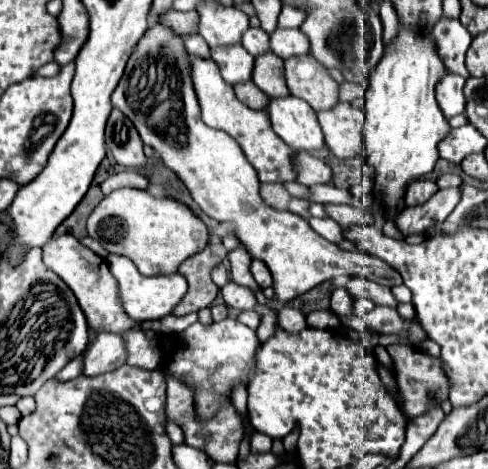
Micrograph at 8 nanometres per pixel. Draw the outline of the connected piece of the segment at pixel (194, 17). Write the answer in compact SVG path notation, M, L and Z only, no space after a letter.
M167 11L163 17L159 17L161 23L165 23L167 27L171 27L175 33L179 35L187 35L187 33L197 33L197 25L199 25L199 13L197 11L187 11L187 13L179 13L179 11Z

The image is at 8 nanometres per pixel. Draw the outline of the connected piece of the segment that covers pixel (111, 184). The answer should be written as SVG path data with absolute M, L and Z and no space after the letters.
M121 171L121 173L115 173L111 175L109 179L105 179L101 183L101 189L103 189L103 195L109 195L111 191L115 189L121 189L121 187L135 187L135 189L147 189L147 179L137 173L137 171Z

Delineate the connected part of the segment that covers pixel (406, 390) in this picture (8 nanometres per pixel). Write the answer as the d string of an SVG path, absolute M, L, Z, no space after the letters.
M389 345L389 355L395 363L395 379L401 389L401 397L405 401L405 415L407 419L413 419L417 415L427 413L433 407L441 407L443 401L449 399L449 385L447 385L447 373L443 369L441 357L431 357L425 351L419 351L411 345Z

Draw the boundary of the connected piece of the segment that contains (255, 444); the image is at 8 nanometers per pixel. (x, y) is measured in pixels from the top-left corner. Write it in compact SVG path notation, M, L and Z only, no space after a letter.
M253 433L253 437L251 437L251 451L267 453L267 451L271 451L271 445L273 445L271 437L261 435L261 433Z

